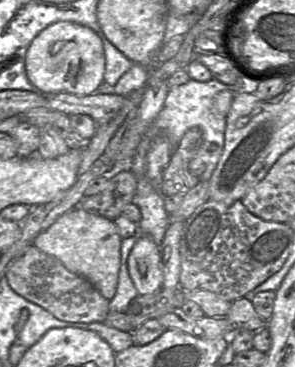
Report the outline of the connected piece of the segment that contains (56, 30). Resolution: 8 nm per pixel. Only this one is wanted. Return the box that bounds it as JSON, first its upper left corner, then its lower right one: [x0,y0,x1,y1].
[25,21,104,94]

